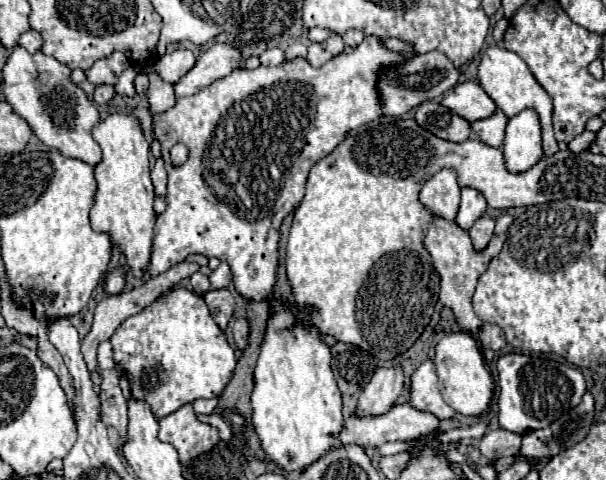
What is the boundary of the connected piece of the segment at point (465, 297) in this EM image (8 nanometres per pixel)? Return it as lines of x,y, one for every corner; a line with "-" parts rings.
507,212
501,214
496,219
496,226
494,229
494,237
492,241
488,243
488,247
480,253
474,251
472,241
470,241
469,233
462,231
455,221
448,221
441,217
433,217
428,225
428,231
424,238
424,247
428,247
428,252
434,261
434,267
436,271
440,273
440,301
444,305
448,305
454,315
456,315
456,321
460,323
462,331
470,333
480,345
482,349
492,349
492,351
500,351
504,345
506,345
506,339
504,339
504,333
500,331
500,327
496,327
494,323
486,323
486,321
480,321
472,309
472,295
474,295
474,289
476,289
476,283
478,283
478,277
486,271
488,263
492,261
494,255
500,253
502,249
502,243
506,241
506,233
508,233
508,227
512,225
513,218

